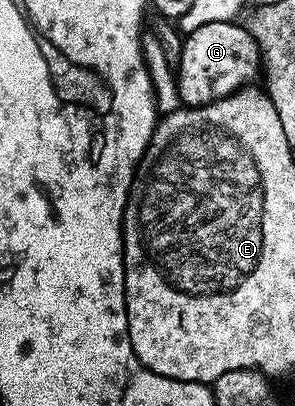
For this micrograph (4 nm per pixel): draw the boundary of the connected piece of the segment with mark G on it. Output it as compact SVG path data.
M233 20L209 22L194 29L182 41L182 53L176 56L178 100L183 105L199 108L231 96L247 87L254 75L260 72L258 43L252 38L249 27Z

